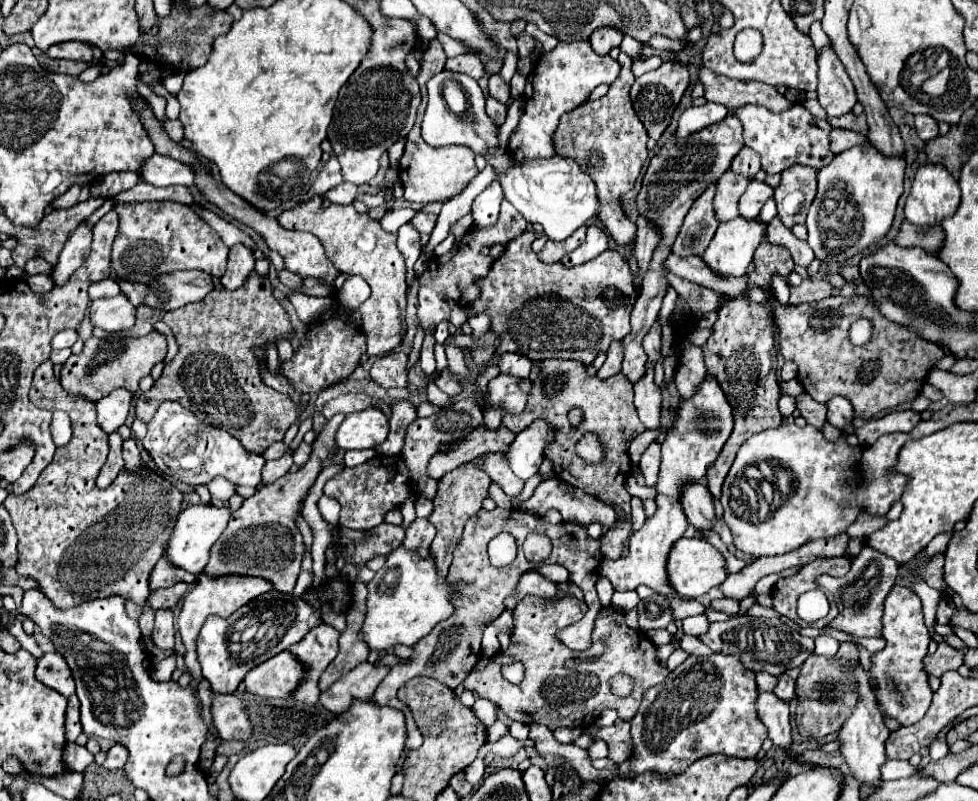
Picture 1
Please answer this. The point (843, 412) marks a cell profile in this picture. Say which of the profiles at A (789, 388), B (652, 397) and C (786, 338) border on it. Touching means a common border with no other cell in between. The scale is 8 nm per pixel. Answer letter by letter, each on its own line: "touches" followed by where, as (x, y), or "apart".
A: apart
B: apart
C: touches (847, 399)

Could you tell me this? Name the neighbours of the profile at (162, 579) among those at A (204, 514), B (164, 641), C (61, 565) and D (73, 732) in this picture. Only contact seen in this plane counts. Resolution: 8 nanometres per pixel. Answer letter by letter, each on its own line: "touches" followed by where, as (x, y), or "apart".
A: touches (179, 567)
B: apart
C: touches (149, 574)
D: apart

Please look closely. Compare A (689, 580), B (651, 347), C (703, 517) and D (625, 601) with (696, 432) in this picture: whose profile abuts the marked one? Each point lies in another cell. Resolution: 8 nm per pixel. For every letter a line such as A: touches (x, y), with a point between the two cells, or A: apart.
A: touches (668, 575)
B: apart
C: touches (681, 498)
D: touches (625, 591)

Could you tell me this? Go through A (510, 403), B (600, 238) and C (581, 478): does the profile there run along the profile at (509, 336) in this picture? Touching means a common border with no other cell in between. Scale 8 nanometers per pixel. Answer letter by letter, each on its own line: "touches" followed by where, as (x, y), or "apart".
A: apart
B: touches (583, 263)
C: touches (565, 358)

